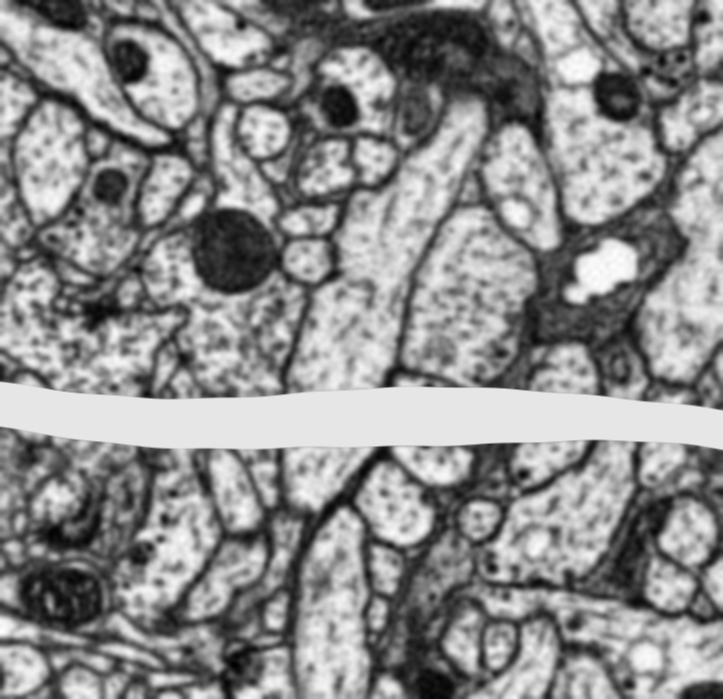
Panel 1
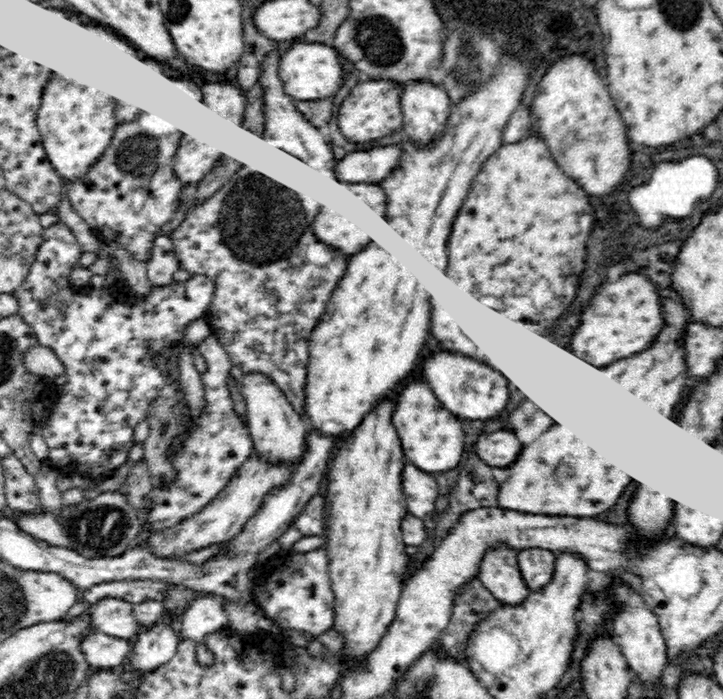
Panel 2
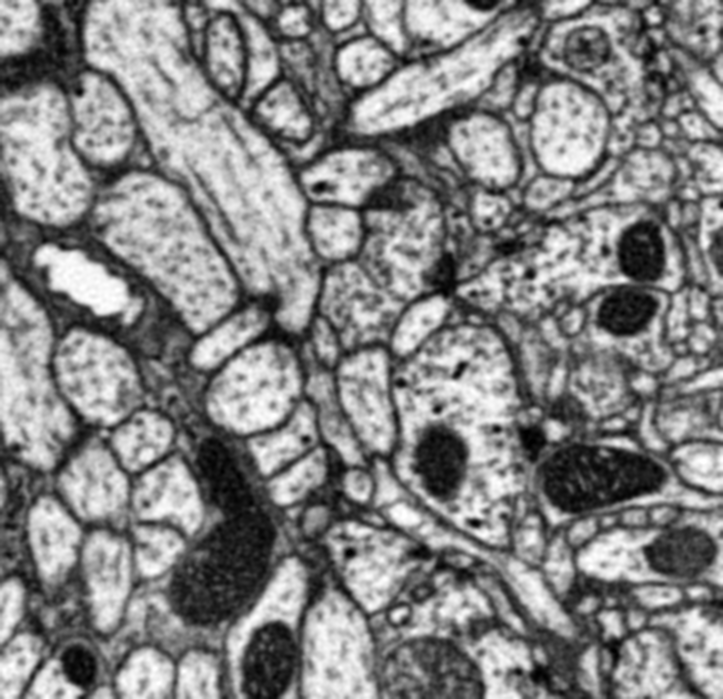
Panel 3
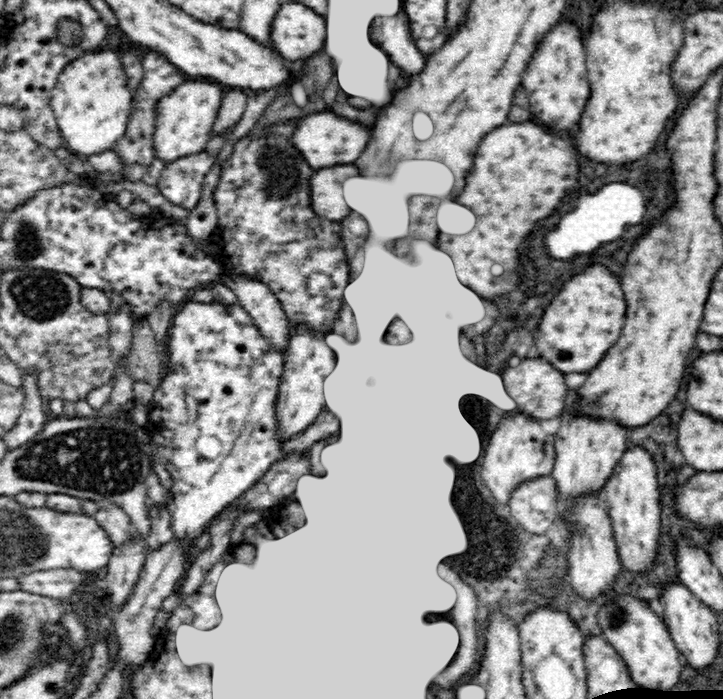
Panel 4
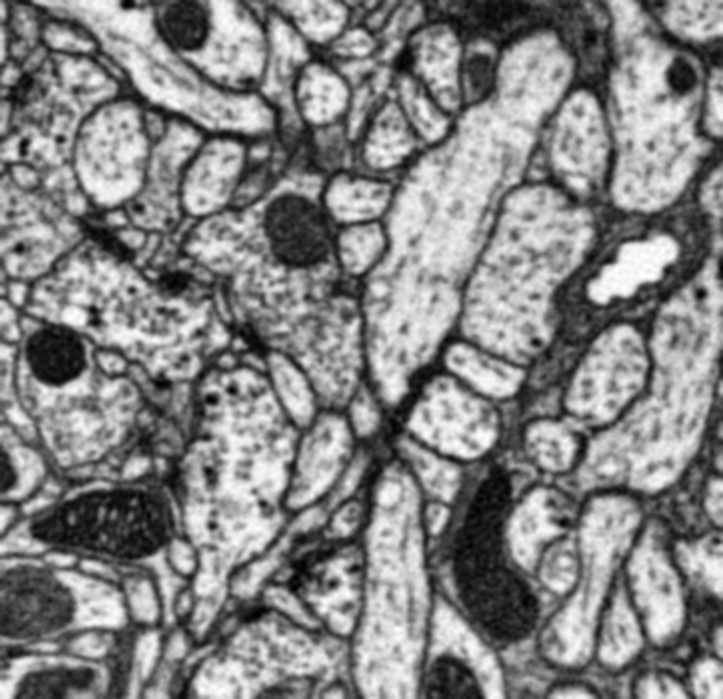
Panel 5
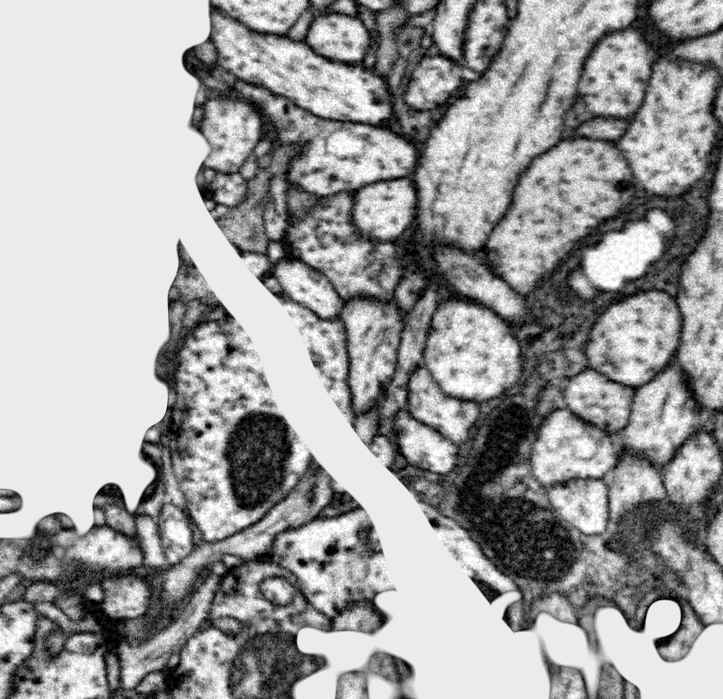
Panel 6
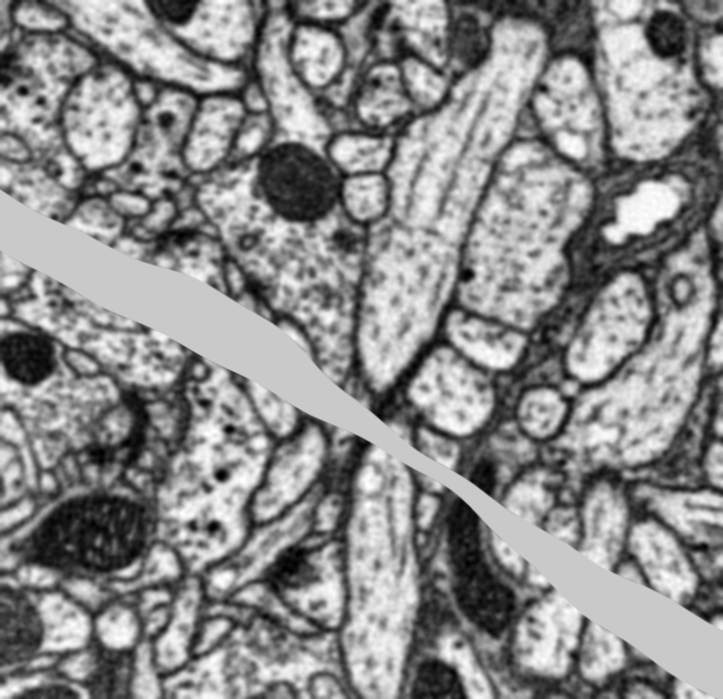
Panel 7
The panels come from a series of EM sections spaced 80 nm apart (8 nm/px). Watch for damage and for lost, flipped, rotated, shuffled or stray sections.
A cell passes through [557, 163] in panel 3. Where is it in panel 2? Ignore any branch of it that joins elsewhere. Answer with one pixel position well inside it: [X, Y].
[76, 120]

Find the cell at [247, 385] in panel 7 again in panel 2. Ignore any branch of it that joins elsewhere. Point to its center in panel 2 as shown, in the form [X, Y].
[280, 433]

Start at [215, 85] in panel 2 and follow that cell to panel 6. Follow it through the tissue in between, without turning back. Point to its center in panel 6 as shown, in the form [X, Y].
[231, 129]

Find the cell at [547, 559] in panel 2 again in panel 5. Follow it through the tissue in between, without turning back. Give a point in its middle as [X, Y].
[559, 568]

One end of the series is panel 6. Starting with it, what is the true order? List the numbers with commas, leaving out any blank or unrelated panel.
6, 3, 4, 5, 7, 1, 2

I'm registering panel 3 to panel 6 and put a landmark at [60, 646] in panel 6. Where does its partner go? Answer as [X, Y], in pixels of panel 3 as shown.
[656, 646]

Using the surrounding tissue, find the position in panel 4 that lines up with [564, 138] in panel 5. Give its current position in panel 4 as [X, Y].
[545, 78]

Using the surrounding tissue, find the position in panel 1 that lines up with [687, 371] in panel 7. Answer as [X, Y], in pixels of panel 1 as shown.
[624, 481]

